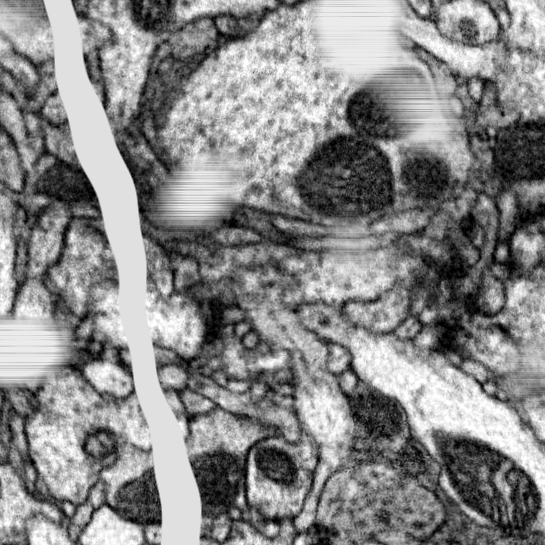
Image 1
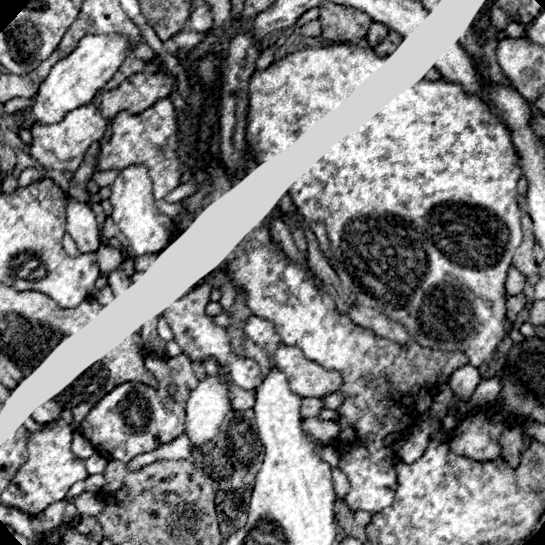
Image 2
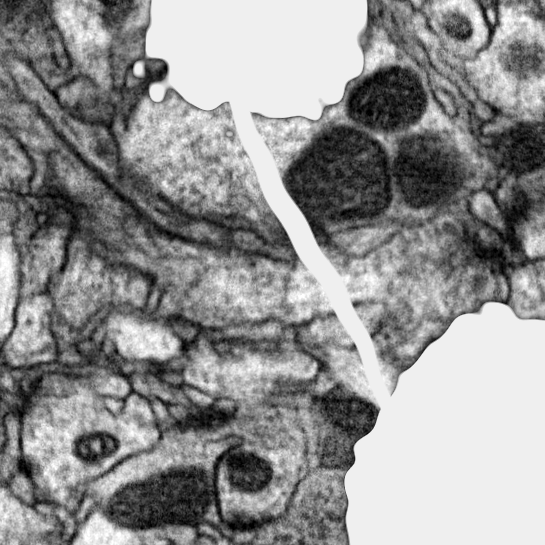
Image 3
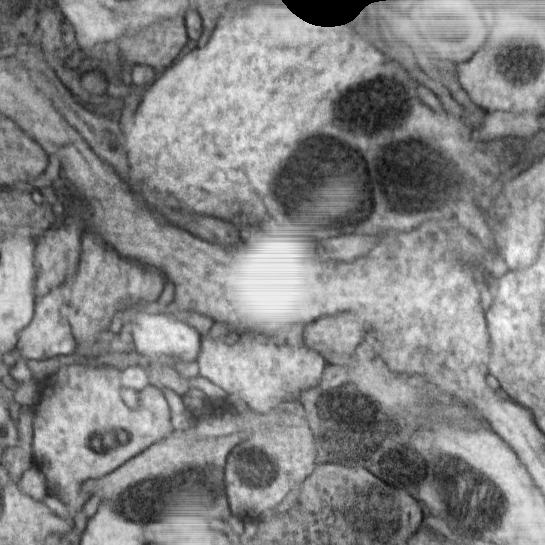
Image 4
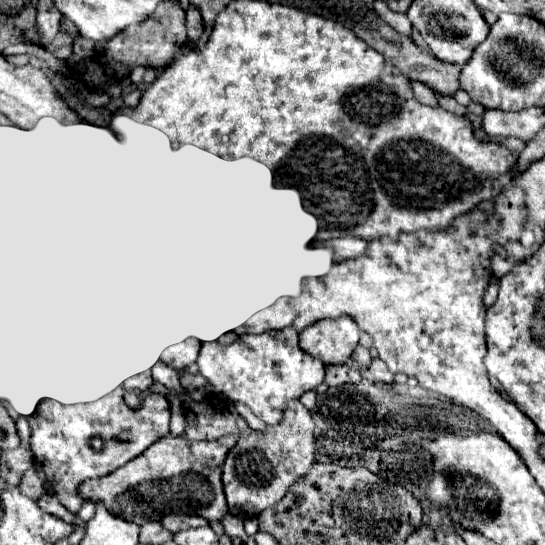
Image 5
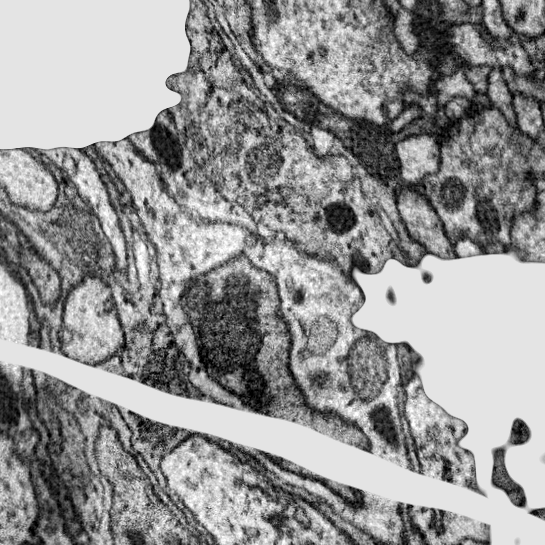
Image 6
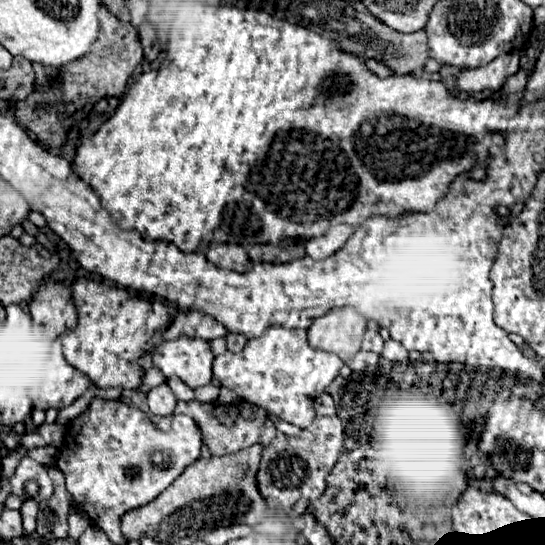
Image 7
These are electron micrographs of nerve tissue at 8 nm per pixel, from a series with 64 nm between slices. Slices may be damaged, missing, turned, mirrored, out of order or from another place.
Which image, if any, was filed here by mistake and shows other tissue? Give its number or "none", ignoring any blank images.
6

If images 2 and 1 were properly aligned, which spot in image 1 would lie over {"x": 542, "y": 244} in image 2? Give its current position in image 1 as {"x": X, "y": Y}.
{"x": 447, "y": 59}

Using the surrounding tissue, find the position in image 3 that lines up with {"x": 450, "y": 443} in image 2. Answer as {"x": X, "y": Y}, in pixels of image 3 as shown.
{"x": 519, "y": 259}

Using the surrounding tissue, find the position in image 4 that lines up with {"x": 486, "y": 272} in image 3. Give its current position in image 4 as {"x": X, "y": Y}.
{"x": 467, "y": 281}

